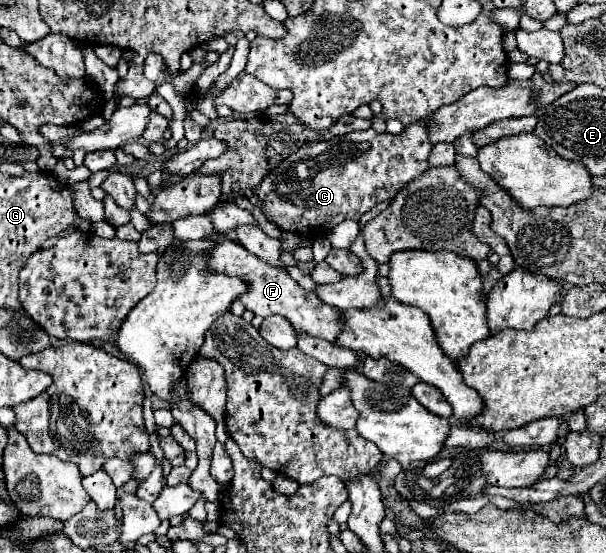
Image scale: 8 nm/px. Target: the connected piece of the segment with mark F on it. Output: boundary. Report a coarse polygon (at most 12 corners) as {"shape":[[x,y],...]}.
{"shape":[[241,244],[217,246],[209,268],[251,286],[239,296],[261,318],[279,314],[299,334],[335,342],[341,310]]}

